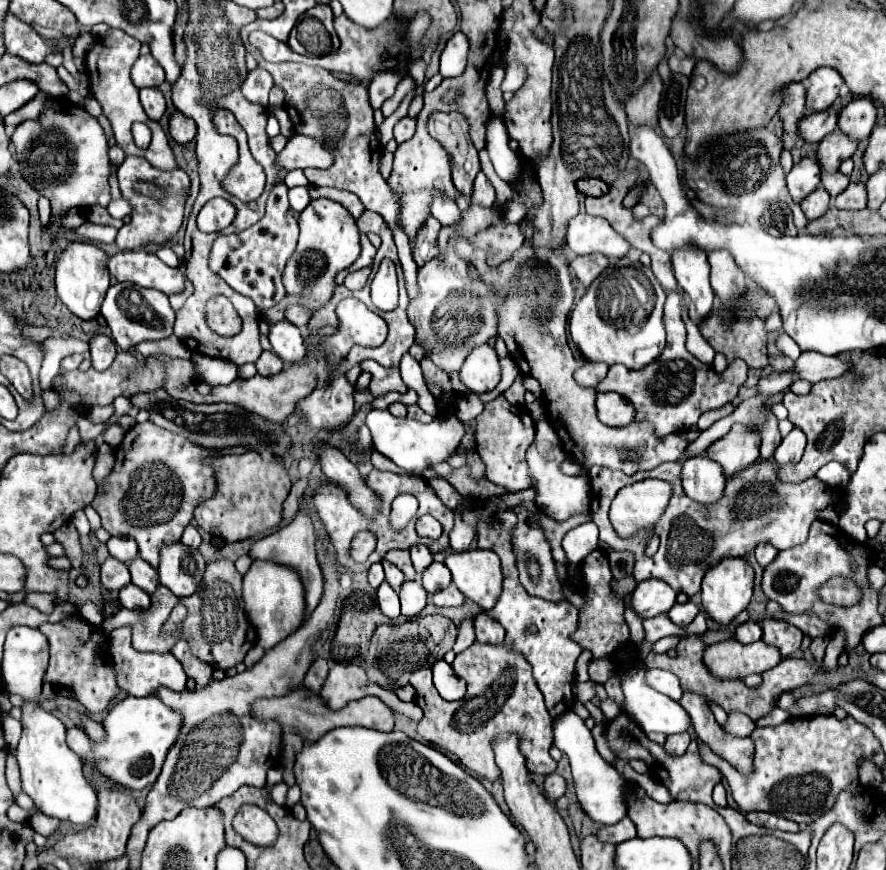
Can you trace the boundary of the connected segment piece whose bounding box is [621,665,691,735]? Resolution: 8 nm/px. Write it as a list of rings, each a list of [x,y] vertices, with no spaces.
[[[637,665],[637,669],[631,669],[627,673],[623,673],[621,677],[621,687],[623,687],[623,693],[625,693],[625,713],[637,723],[641,725],[641,729],[645,733],[649,731],[657,731],[657,733],[663,733],[663,735],[675,735],[675,733],[683,733],[689,729],[691,721],[689,721],[689,715],[687,711],[683,711],[683,707],[669,699],[667,695],[663,693],[657,693],[655,689],[651,689],[649,685],[645,685],[645,665]]]

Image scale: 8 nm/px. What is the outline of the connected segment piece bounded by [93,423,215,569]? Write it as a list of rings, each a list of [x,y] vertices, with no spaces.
[[[137,423],[115,449],[115,467],[93,499],[97,503],[93,509],[99,513],[103,529],[111,535],[133,537],[139,545],[139,557],[157,569],[159,549],[171,541],[179,541],[183,529],[193,519],[195,505],[215,493],[213,469],[203,463],[203,455],[207,453],[215,451],[193,445],[155,423]]]

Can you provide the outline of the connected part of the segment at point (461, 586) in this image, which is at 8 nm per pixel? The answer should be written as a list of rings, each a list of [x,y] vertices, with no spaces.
[[[483,549],[451,553],[445,565],[453,575],[453,583],[465,597],[473,599],[483,611],[495,607],[503,585],[501,563],[495,553]]]

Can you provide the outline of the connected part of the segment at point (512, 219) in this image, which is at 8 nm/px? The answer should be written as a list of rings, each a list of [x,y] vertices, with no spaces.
[[[514,200],[507,204],[503,213],[505,223],[519,223],[526,215],[526,207],[523,201]]]

